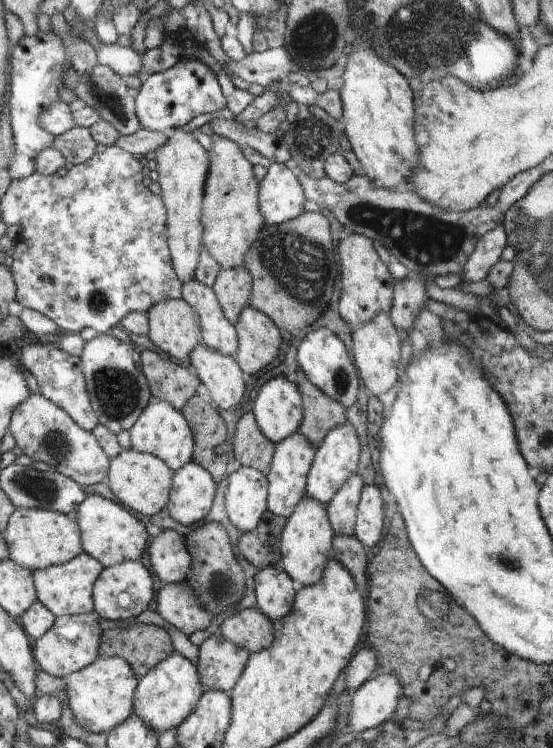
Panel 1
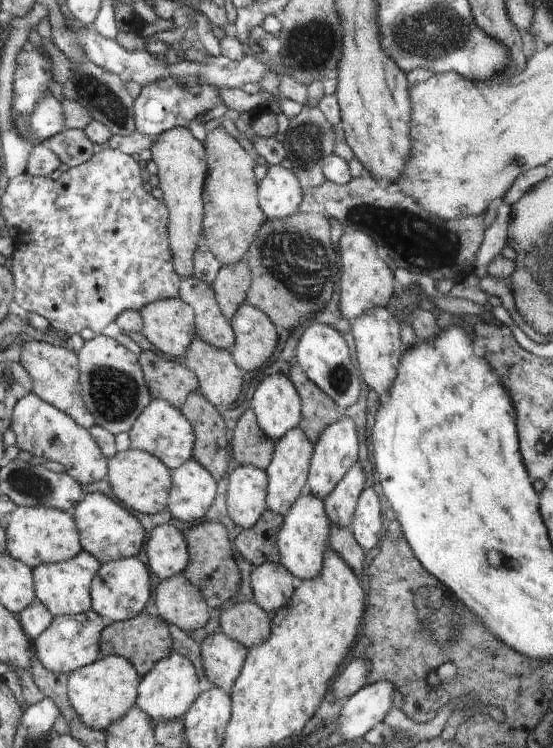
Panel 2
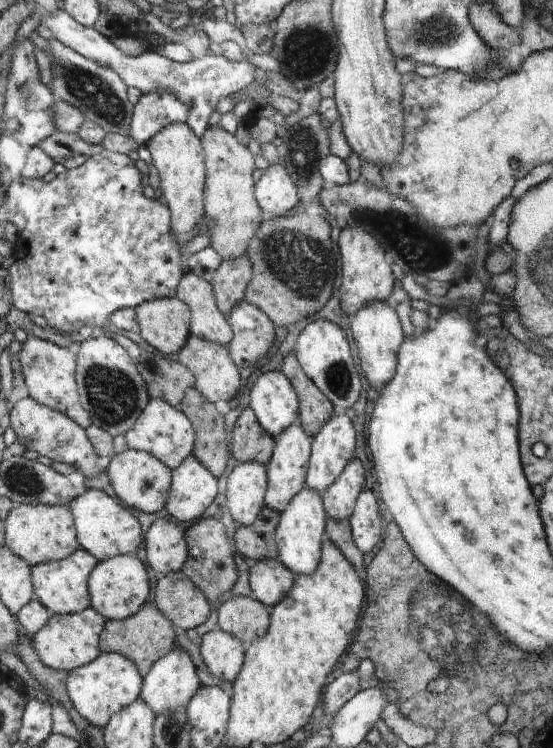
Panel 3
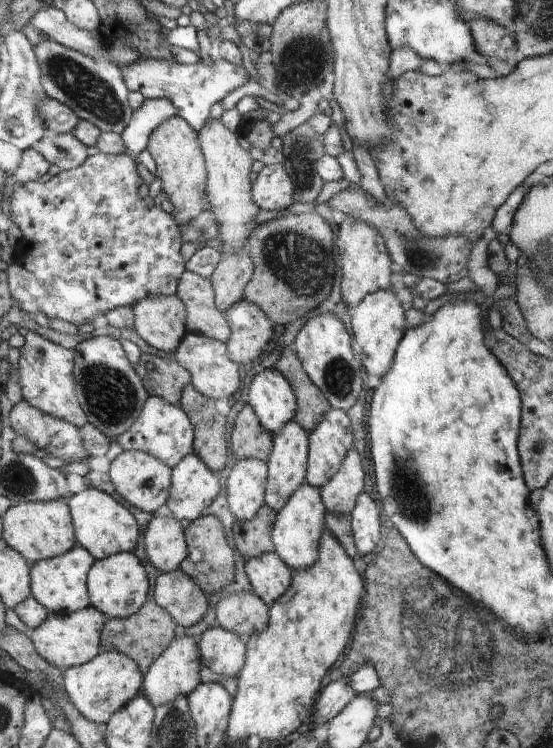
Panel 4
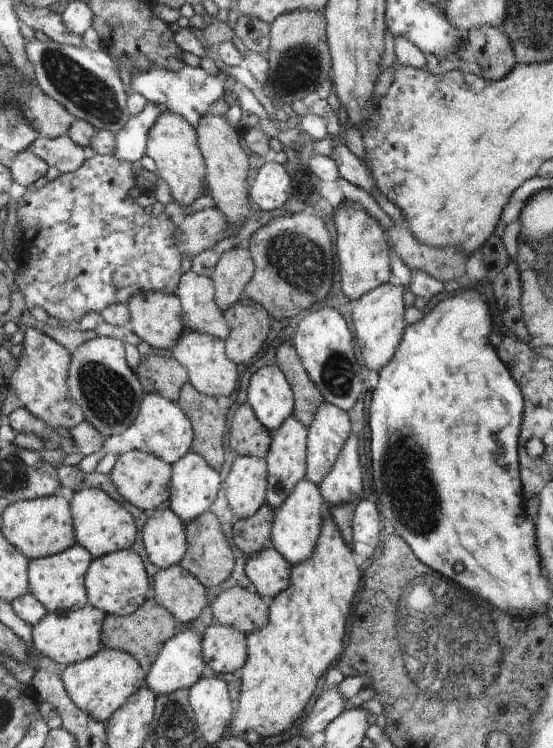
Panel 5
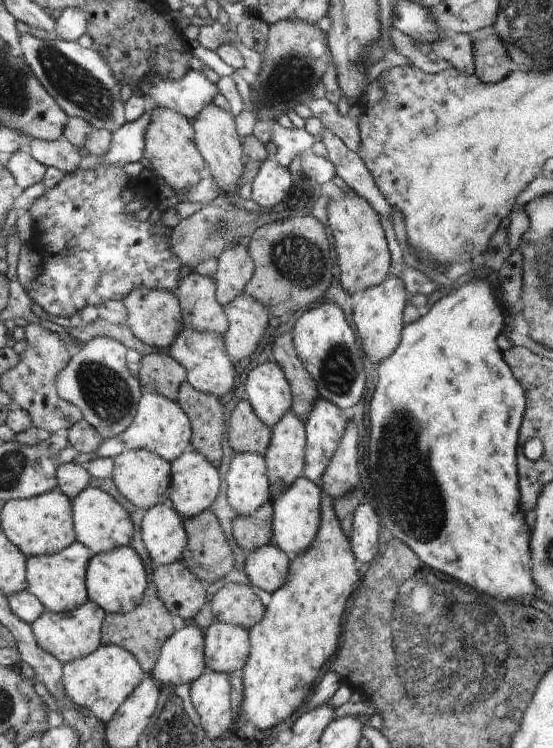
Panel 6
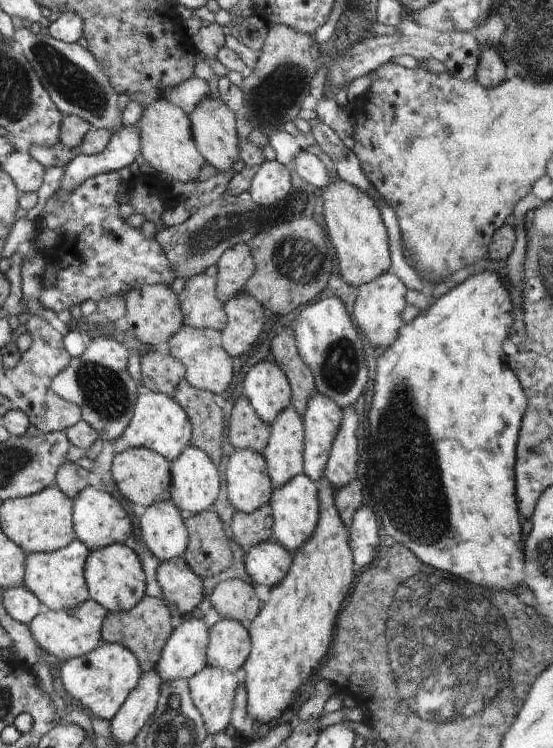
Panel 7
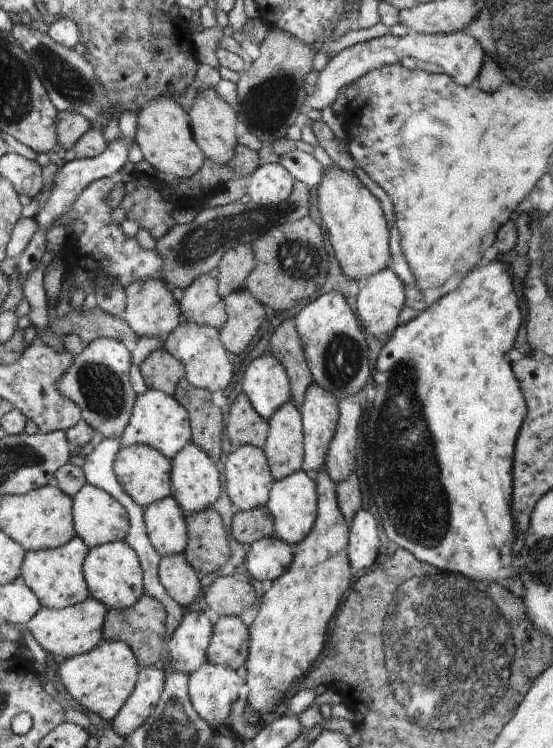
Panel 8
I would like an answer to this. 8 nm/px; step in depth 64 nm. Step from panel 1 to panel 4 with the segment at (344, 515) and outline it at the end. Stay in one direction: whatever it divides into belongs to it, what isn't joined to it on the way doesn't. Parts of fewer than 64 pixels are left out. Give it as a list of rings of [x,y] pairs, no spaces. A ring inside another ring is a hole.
[[[352,448],[346,452],[342,466],[332,478],[319,488],[322,502],[327,514],[350,514],[355,507],[357,498],[363,492],[364,472],[362,462]]]

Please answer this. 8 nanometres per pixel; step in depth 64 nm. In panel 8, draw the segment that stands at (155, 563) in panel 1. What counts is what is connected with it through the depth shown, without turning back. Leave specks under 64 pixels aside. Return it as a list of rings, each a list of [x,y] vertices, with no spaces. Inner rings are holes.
[[[172,497],[157,500],[144,509],[144,528],[152,548],[163,556],[185,551],[188,534],[186,513]]]

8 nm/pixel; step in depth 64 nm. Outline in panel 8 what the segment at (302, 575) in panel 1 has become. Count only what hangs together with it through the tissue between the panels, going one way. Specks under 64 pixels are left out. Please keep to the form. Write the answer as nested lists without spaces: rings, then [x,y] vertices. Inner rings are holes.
[[[298,470],[282,480],[273,481],[267,502],[268,510],[274,519],[275,536],[291,547],[296,546],[310,534],[317,517],[317,488],[315,481],[303,470]]]

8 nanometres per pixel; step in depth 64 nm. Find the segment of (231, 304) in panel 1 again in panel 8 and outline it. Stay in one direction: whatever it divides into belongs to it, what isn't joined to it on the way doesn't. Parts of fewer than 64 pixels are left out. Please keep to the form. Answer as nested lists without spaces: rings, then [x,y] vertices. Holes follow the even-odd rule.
[[[249,243],[237,244],[227,250],[216,268],[218,296],[226,298],[245,286],[245,280],[256,266],[254,251]]]

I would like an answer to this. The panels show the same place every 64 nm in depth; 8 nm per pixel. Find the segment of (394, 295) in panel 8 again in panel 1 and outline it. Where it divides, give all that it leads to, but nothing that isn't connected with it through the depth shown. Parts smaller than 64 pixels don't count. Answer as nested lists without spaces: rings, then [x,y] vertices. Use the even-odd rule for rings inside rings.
[[[376,314],[372,322],[353,328],[354,364],[361,383],[374,396],[388,392],[398,380],[401,338],[389,314]]]

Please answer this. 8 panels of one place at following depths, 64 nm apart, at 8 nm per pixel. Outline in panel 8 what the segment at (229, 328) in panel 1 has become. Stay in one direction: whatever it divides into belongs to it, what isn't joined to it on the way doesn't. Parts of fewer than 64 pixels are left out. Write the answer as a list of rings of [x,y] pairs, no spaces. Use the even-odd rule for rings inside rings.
[[[208,274],[195,278],[184,289],[179,309],[188,322],[221,329],[227,314],[223,298],[218,296],[217,277]]]

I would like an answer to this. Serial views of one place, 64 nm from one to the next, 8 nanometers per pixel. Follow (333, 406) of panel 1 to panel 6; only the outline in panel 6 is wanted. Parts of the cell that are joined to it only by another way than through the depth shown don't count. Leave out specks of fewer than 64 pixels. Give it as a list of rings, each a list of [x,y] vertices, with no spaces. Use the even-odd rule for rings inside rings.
[[[283,333],[274,338],[273,356],[289,382],[292,394],[292,411],[303,422],[312,414],[312,406],[320,396],[316,382],[310,378],[306,367],[294,348],[293,333]]]

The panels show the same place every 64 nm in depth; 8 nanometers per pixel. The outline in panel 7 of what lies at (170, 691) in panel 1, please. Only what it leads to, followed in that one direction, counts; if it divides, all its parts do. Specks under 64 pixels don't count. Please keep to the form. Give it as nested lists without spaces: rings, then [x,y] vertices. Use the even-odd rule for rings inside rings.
[[[186,617],[173,629],[155,666],[162,682],[194,678],[207,665],[208,625],[202,618]]]

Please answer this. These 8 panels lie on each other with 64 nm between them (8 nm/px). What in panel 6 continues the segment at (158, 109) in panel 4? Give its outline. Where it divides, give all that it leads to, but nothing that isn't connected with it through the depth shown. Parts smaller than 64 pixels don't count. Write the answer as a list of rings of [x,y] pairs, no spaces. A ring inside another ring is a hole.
[[[148,105],[147,110],[134,122],[125,122],[118,130],[115,130],[112,133],[112,140],[110,141],[111,149],[101,157],[93,156],[84,156],[80,160],[80,164],[76,166],[78,172],[84,172],[84,170],[94,170],[96,166],[100,164],[110,164],[110,166],[126,166],[128,162],[138,162],[140,158],[144,157],[145,151],[145,136],[146,129],[150,124],[150,110],[152,106]]]

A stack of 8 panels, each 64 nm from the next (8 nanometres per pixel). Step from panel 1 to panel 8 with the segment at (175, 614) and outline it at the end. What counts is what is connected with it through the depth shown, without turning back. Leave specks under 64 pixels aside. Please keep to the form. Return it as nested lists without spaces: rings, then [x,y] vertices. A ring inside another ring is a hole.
[[[184,553],[161,557],[157,575],[166,594],[183,608],[194,602],[202,592],[201,575],[190,566]]]

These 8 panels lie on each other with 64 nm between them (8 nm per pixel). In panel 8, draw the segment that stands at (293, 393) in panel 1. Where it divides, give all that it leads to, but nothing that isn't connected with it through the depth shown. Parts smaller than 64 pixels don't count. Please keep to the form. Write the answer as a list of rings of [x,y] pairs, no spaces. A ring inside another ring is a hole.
[[[271,352],[252,360],[245,370],[244,378],[242,378],[244,394],[250,399],[254,410],[262,418],[269,420],[278,408],[291,400],[291,388],[287,372]]]

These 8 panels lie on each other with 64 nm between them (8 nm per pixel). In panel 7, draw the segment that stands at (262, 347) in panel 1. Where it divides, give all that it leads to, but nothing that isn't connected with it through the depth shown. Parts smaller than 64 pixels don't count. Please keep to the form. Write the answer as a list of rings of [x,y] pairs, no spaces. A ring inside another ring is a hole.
[[[240,292],[223,304],[227,316],[226,328],[221,330],[222,348],[230,357],[250,351],[262,333],[266,321],[265,309],[246,292]]]

